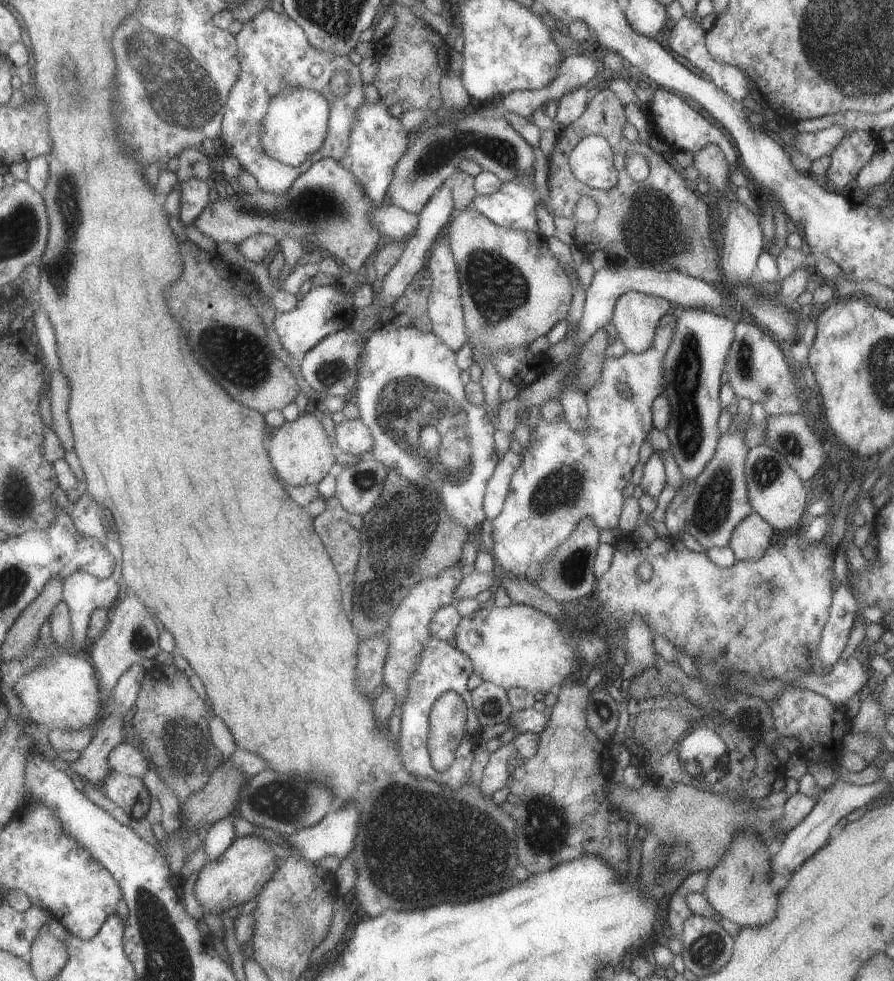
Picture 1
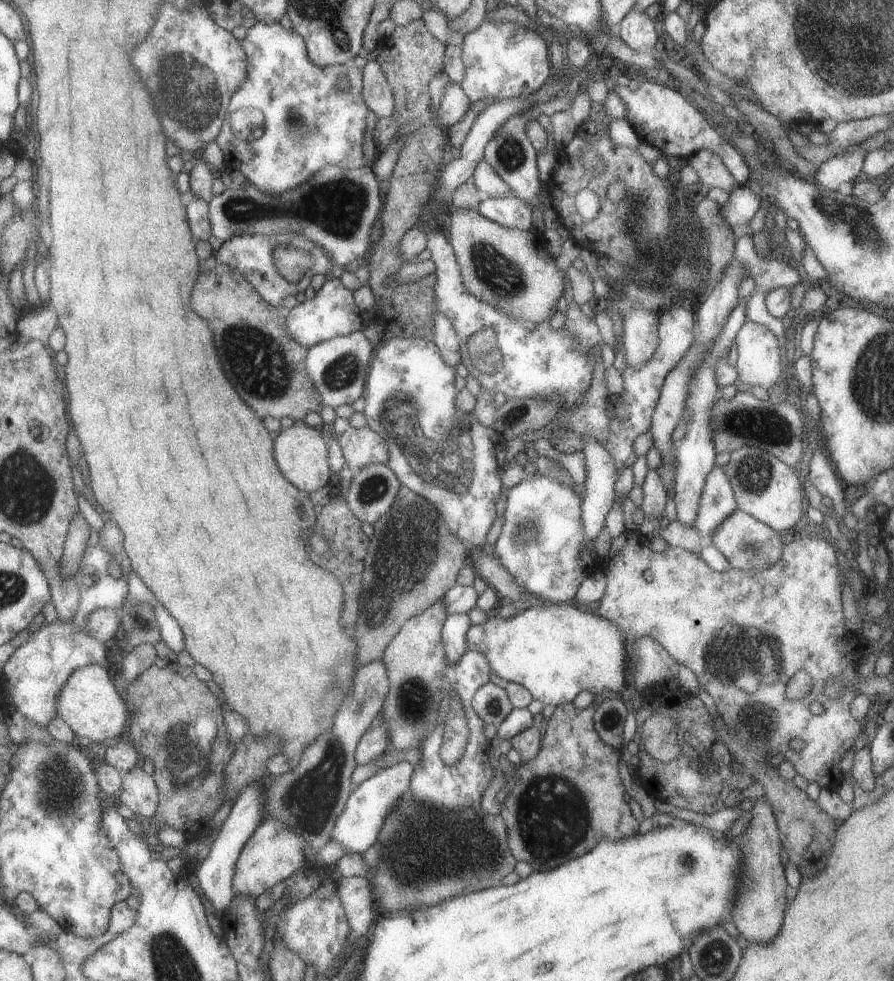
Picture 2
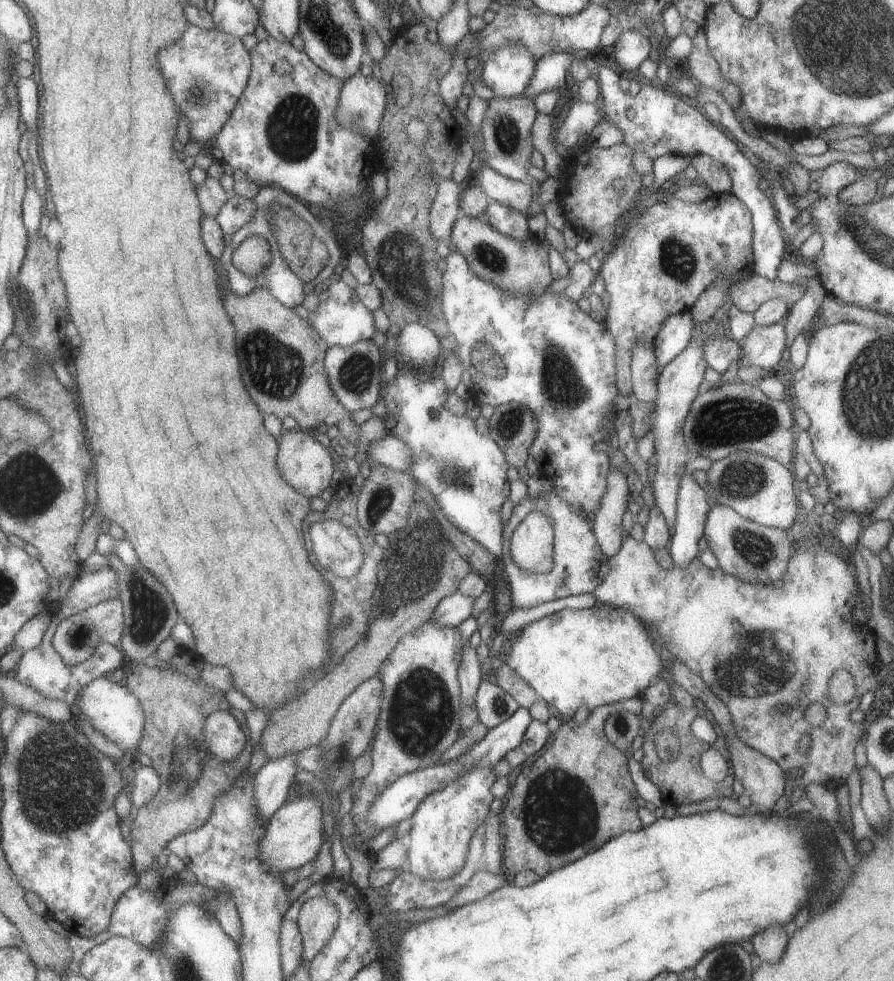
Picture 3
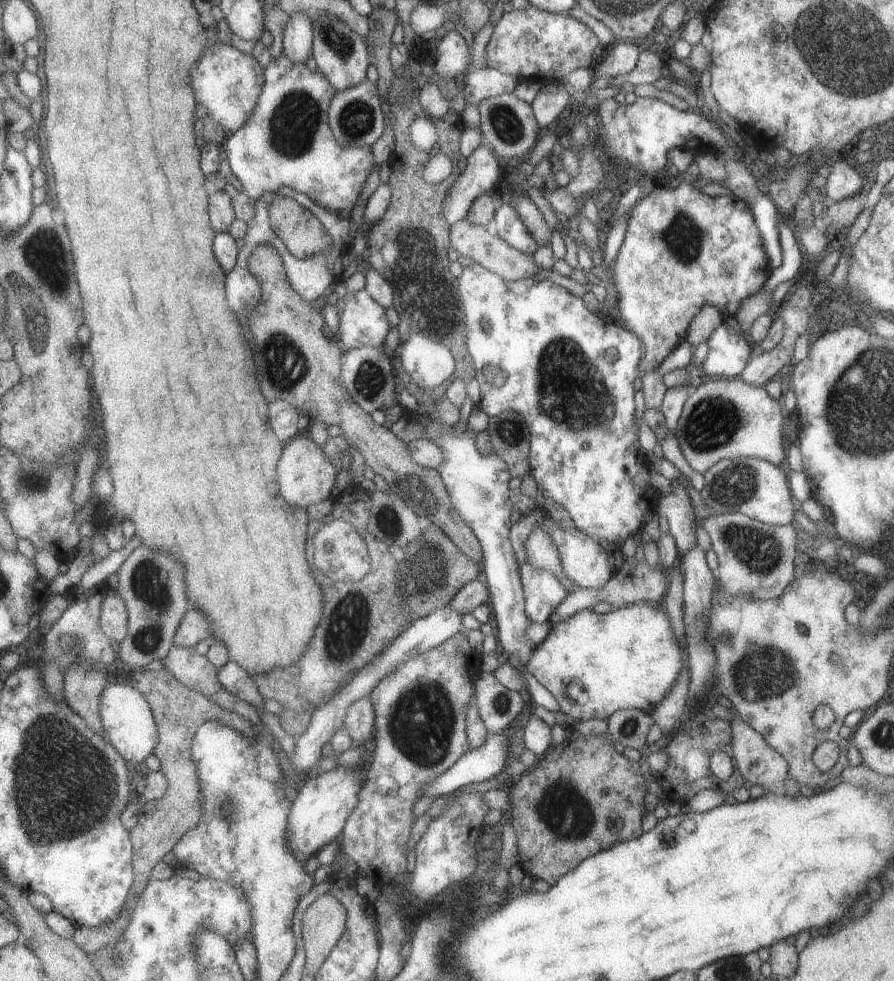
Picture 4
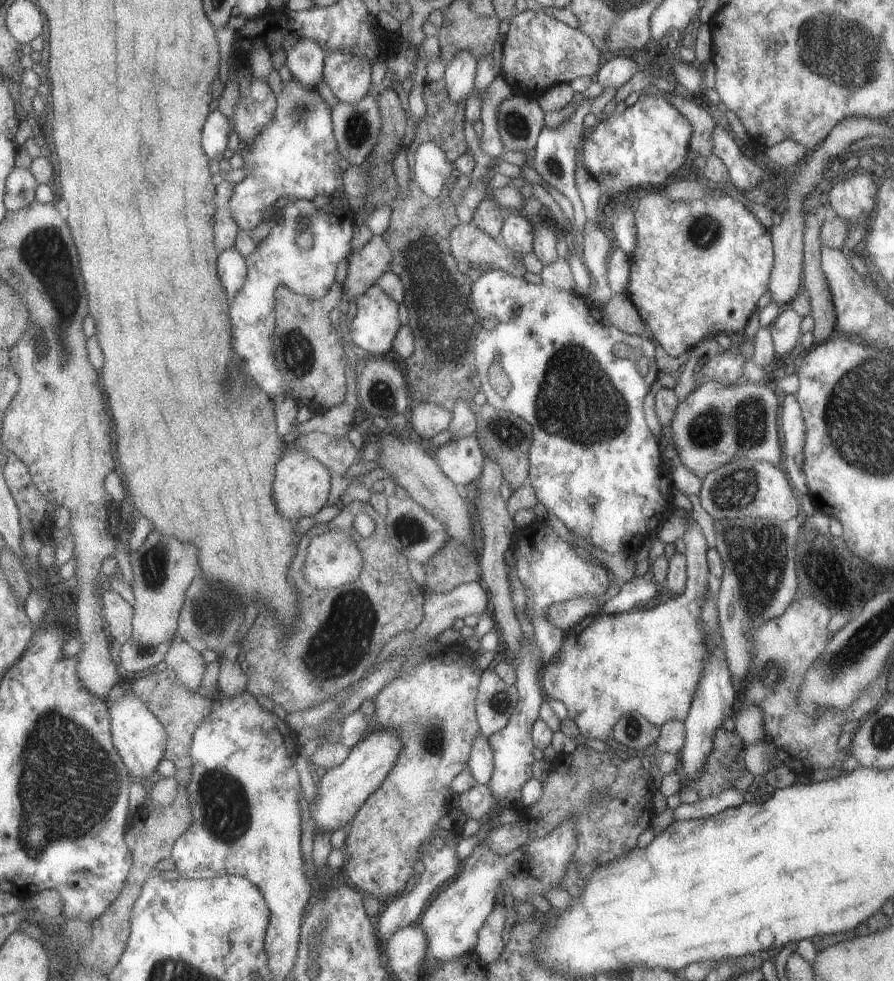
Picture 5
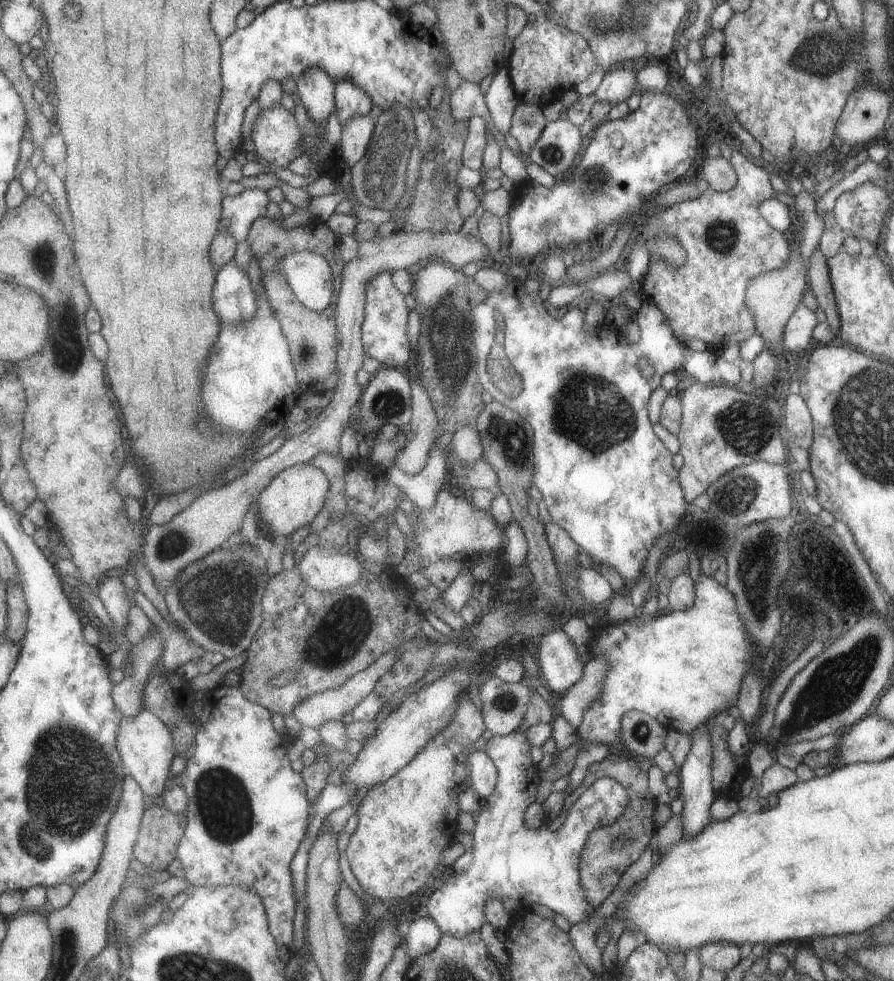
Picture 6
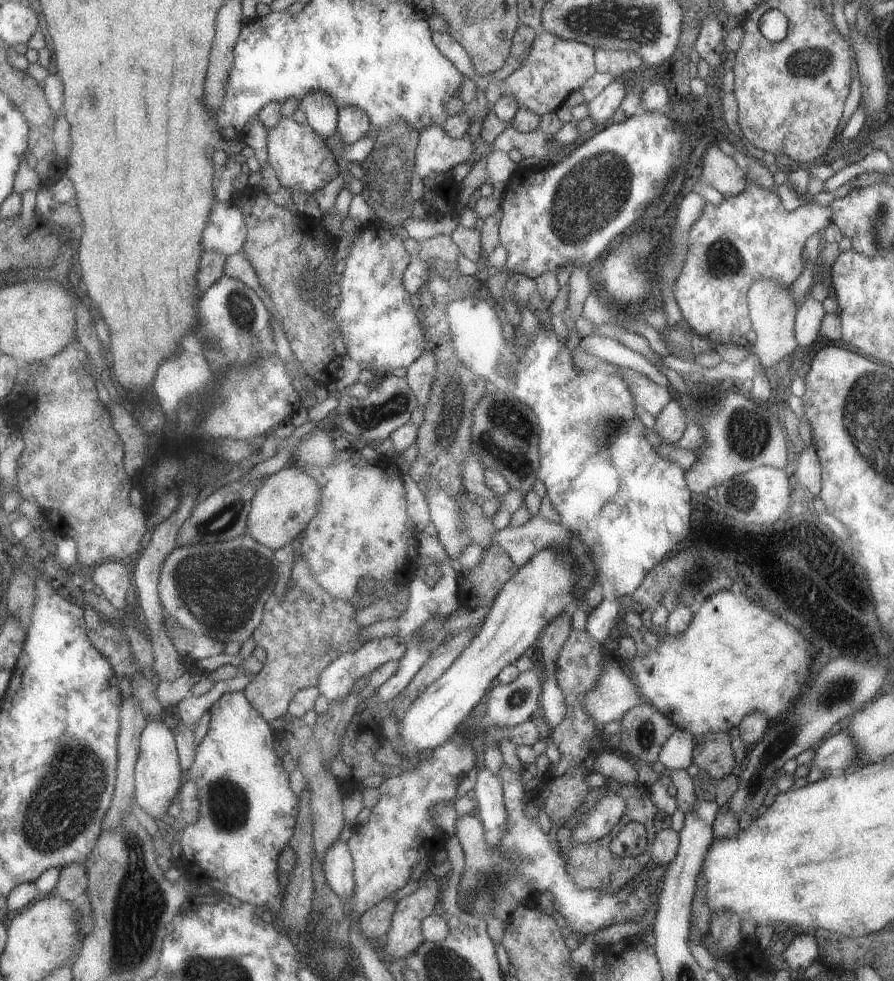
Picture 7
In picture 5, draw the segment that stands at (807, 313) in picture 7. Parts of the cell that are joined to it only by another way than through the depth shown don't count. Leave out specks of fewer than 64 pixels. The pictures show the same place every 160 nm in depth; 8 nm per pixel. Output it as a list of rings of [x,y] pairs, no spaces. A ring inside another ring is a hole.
[[[790,306],[781,308],[770,324],[770,335],[777,356],[793,356],[799,349],[800,317]]]

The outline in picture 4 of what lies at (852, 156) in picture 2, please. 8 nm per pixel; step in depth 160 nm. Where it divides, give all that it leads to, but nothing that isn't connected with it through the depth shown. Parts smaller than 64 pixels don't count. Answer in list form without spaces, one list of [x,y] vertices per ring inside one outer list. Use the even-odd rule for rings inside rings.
[[[836,162],[826,179],[824,192],[834,202],[855,196],[863,186],[863,175],[852,162]]]

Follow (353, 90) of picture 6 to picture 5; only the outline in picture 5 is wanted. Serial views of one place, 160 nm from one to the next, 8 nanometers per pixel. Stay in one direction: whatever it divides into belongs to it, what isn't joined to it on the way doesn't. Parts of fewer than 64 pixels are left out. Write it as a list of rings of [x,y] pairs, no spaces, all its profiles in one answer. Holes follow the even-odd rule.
[[[327,51],[325,62],[324,80],[341,102],[355,104],[369,95],[372,62],[367,57]]]

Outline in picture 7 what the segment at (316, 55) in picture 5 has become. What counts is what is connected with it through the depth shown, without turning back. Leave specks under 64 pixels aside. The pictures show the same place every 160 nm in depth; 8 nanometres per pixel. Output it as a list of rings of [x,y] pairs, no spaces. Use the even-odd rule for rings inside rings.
[[[312,92],[300,102],[299,108],[308,114],[308,123],[325,140],[338,134],[340,108],[333,97],[324,92]]]

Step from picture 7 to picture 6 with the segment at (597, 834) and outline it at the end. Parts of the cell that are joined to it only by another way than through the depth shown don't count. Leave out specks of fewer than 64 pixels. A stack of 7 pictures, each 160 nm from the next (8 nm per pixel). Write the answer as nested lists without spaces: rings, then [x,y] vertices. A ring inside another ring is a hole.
[[[515,732],[502,737],[491,735],[482,743],[482,749],[493,761],[498,774],[494,792],[482,802],[482,810],[475,820],[474,831],[470,834],[473,849],[464,849],[463,854],[454,863],[452,874],[448,876],[447,882],[429,895],[427,904],[429,916],[437,921],[444,935],[449,933],[460,937],[469,931],[479,929],[484,922],[483,905],[487,897],[495,897],[499,900],[503,897],[513,898],[521,903],[521,909],[530,904],[543,904],[555,914],[563,916],[569,925],[584,921],[591,912],[592,906],[587,902],[580,885],[578,860],[581,858],[582,848],[589,833],[595,829],[608,828],[624,811],[628,801],[627,791],[609,777],[594,780],[572,804],[558,831],[547,829],[545,822],[537,828],[528,827],[524,821],[524,812],[533,802],[533,798],[523,798],[523,796],[527,794],[525,790],[529,784],[537,786],[541,781],[536,763],[529,758],[529,747],[524,732]]]

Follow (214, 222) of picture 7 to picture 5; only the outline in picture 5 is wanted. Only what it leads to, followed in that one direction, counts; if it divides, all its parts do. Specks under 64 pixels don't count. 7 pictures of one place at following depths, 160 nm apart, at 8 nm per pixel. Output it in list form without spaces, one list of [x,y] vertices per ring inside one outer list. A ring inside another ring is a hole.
[[[295,78],[278,94],[274,121],[263,129],[254,145],[240,150],[245,162],[243,167],[249,173],[233,187],[229,202],[240,230],[248,233],[255,230],[263,222],[265,212],[273,208],[281,196],[313,200],[319,194],[330,197],[344,194],[344,176],[351,164],[339,148],[332,109],[319,90],[311,91]]]

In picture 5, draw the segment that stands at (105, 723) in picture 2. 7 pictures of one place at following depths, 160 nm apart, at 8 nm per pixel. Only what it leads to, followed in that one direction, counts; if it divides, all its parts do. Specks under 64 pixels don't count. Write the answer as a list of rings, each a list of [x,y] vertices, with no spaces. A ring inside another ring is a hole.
[[[135,693],[111,702],[110,713],[115,746],[123,756],[132,778],[135,781],[142,778],[157,778],[157,766],[166,758],[168,749],[168,734],[165,725]]]

